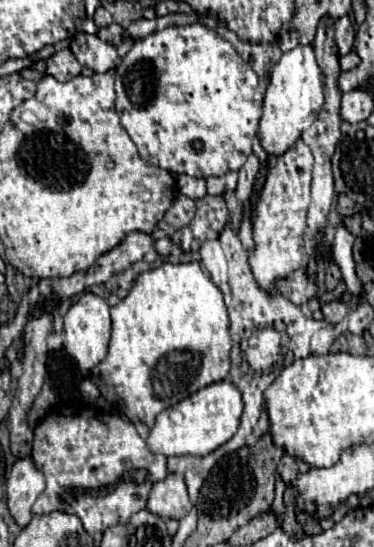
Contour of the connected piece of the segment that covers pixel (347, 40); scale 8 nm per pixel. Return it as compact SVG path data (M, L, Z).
M343 16L335 22L335 44L339 48L339 54L345 56L353 50L353 42L355 42L355 30L351 26L349 16Z

